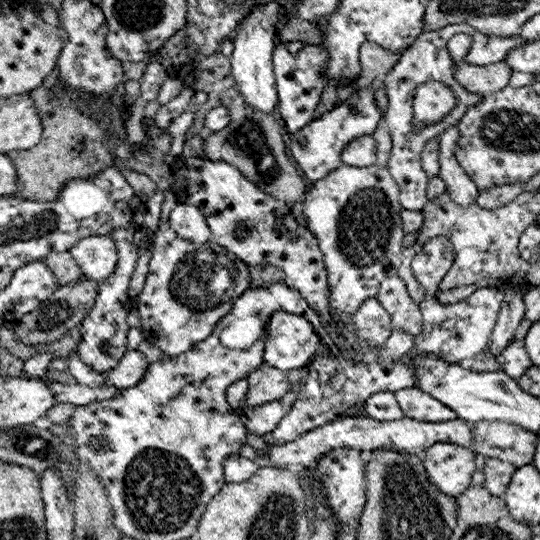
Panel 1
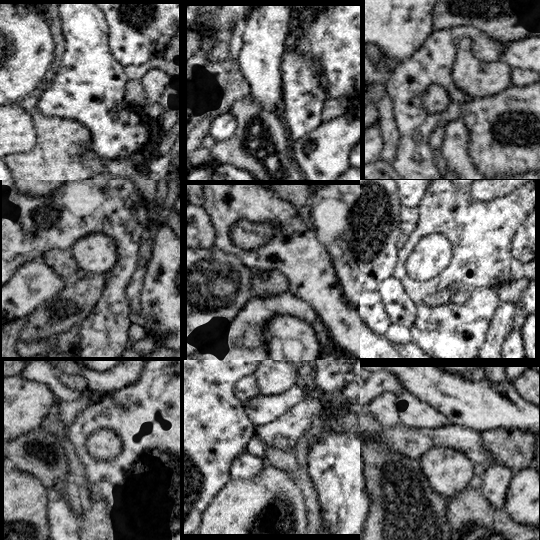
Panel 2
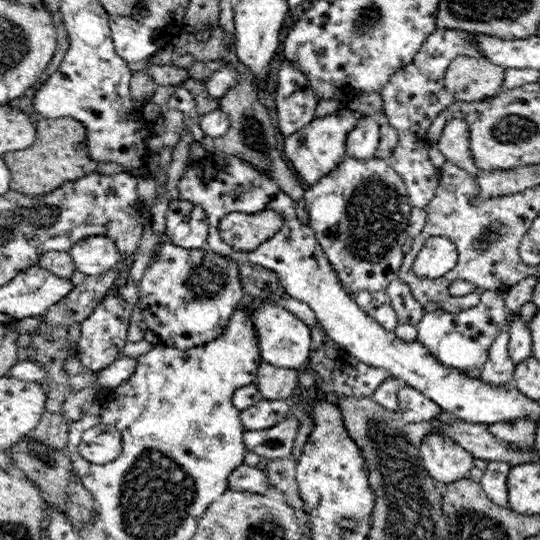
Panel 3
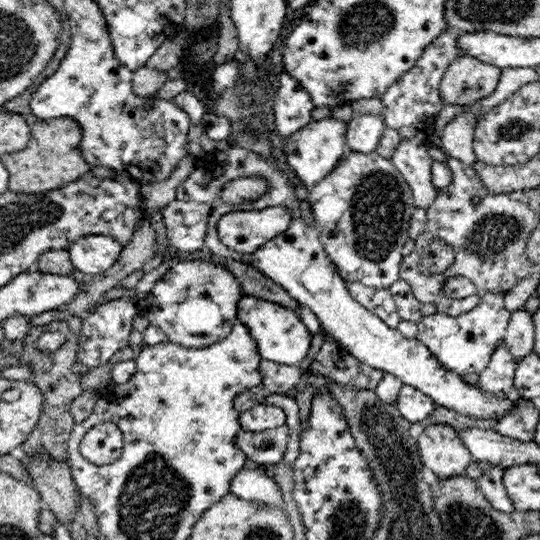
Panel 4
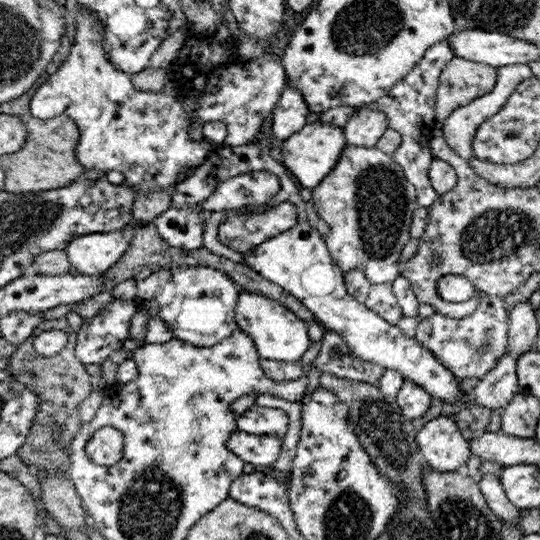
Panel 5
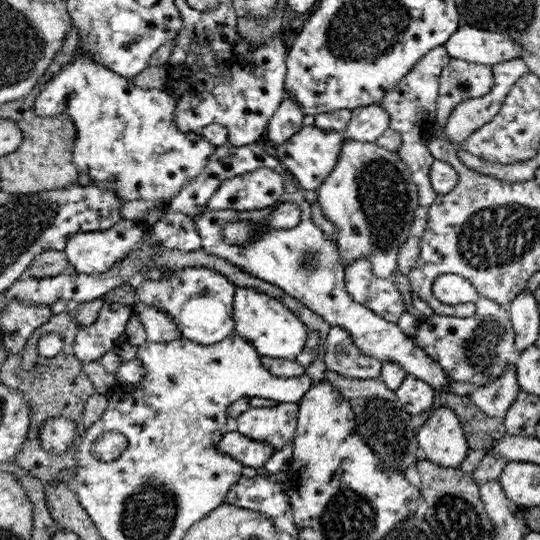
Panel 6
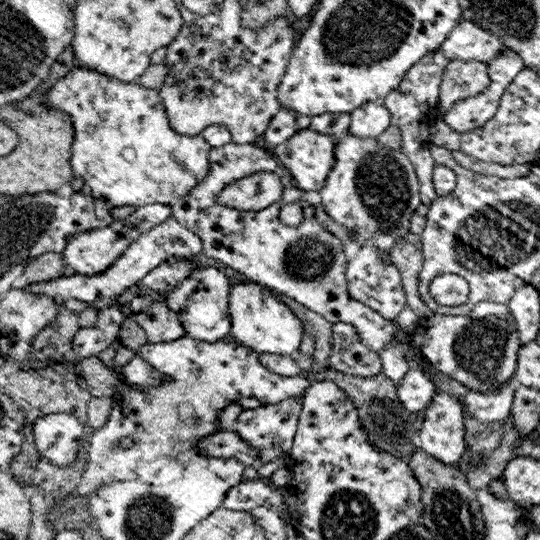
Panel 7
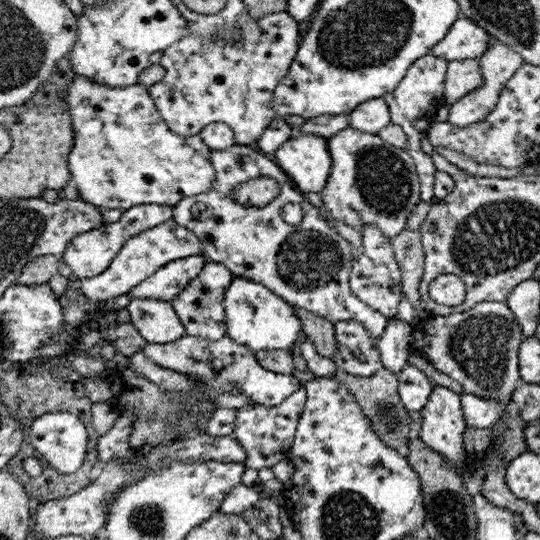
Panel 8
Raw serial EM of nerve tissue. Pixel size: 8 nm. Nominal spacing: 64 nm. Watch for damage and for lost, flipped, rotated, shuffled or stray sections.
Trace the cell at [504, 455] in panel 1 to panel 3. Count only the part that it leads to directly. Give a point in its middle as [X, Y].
[522, 434]

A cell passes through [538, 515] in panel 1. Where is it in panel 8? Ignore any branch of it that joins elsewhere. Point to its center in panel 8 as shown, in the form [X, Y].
[529, 476]

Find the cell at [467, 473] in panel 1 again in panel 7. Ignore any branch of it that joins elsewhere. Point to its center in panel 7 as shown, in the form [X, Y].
[443, 435]

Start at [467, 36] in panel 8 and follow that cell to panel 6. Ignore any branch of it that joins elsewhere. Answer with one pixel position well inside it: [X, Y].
[467, 44]

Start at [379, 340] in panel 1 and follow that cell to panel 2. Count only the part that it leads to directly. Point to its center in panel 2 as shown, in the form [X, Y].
[368, 307]

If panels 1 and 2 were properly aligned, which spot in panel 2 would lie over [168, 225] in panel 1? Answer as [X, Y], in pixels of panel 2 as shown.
[169, 222]

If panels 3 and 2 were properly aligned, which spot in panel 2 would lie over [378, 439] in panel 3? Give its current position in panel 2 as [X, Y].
[377, 445]

